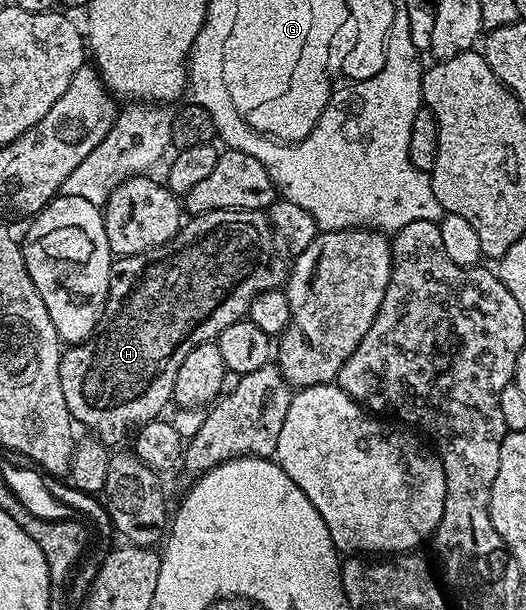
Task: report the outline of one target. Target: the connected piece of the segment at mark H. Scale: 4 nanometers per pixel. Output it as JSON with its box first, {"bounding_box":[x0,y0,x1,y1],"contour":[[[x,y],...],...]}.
{"bounding_box":[59,211,289,445],"contour":[[[210,211],[204,215],[190,216],[179,228],[179,232],[167,243],[161,244],[160,247],[155,247],[139,255],[118,256],[111,264],[109,293],[103,306],[103,316],[99,319],[99,326],[84,343],[68,346],[62,352],[59,361],[61,393],[65,393],[65,405],[69,409],[72,420],[80,428],[82,428],[81,426],[88,427],[91,430],[88,432],[104,445],[119,443],[127,434],[130,436],[142,425],[151,420],[158,420],[164,414],[162,411],[166,409],[167,402],[169,404],[172,402],[177,373],[181,370],[181,364],[185,362],[185,357],[189,357],[189,353],[193,353],[193,349],[206,347],[212,341],[218,340],[222,331],[229,329],[229,325],[233,325],[237,320],[246,316],[253,301],[261,293],[280,290],[286,284],[289,263],[288,260],[285,261],[279,256],[279,251],[275,248],[275,239],[277,240],[277,235],[271,226],[271,220],[262,211]]]}

